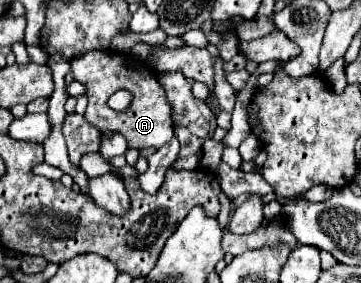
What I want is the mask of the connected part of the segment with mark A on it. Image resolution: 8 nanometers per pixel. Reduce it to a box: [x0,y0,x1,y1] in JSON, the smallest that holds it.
[71,51,173,149]

